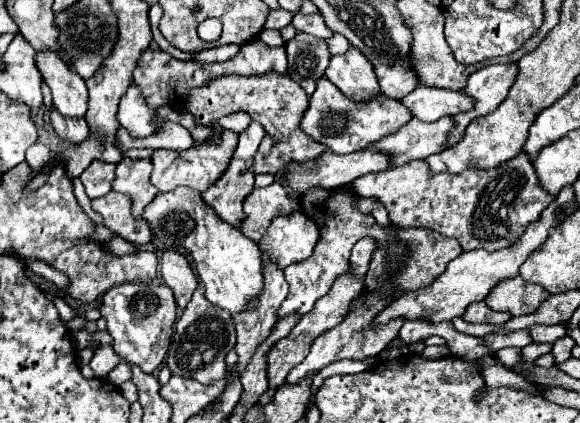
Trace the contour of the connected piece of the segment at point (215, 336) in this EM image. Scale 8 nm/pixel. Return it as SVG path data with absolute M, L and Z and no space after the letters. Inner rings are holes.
M197 288L191 302L187 304L185 312L175 324L173 340L167 352L167 366L171 372L193 378L201 384L209 384L213 380L225 378L225 356L235 344L235 324L229 312L209 304L203 290ZM207 354L207 356L203 356Z

